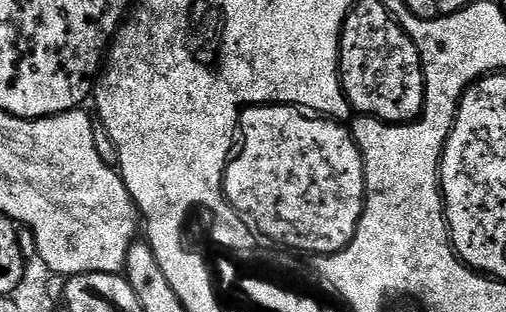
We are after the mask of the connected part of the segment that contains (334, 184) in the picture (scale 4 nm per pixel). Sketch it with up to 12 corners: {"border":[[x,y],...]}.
{"border":[[249,106],[223,192],[283,242],[344,250],[365,205],[346,125]]}

